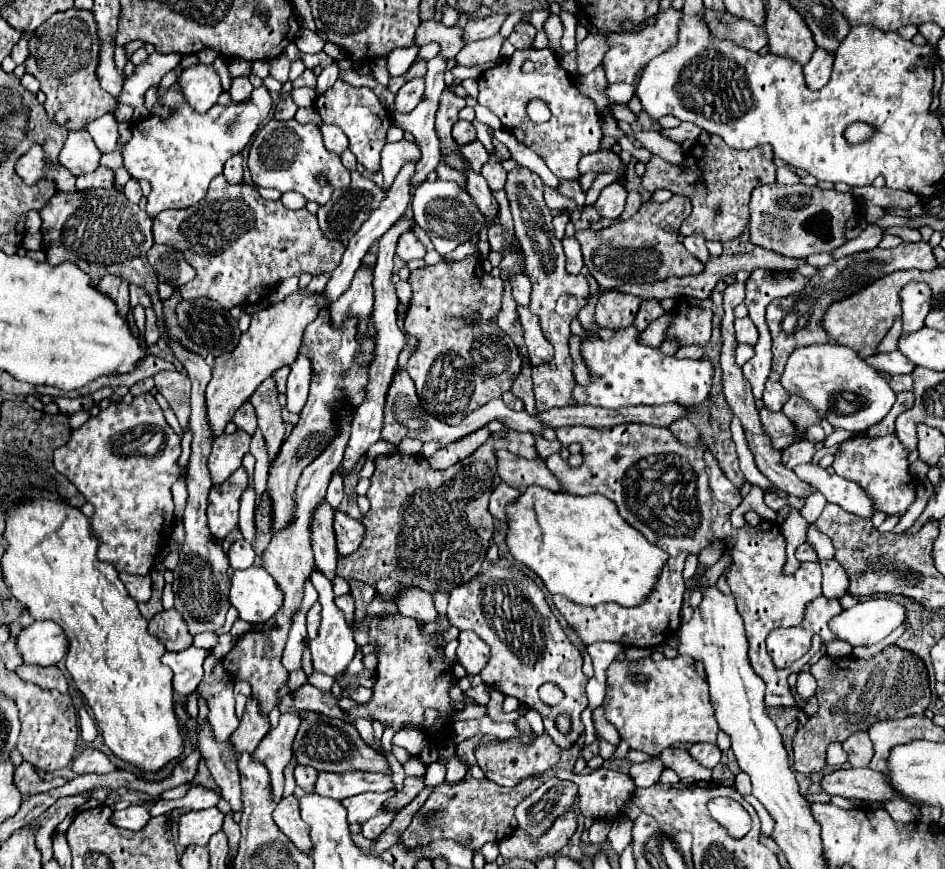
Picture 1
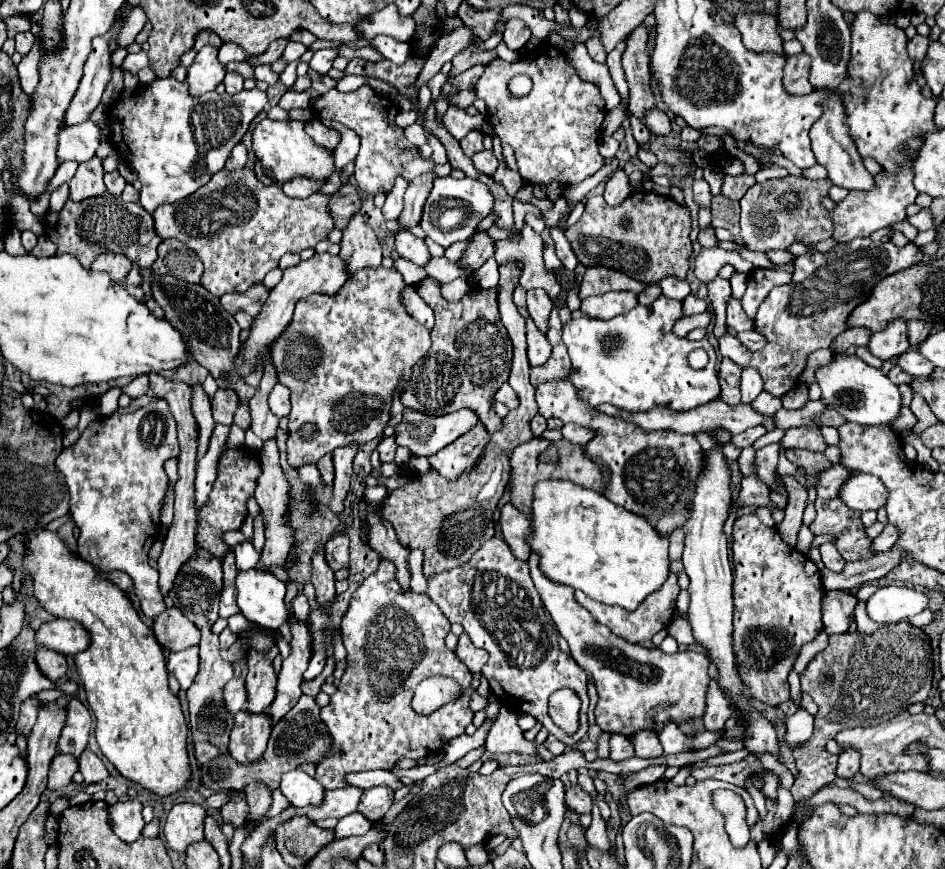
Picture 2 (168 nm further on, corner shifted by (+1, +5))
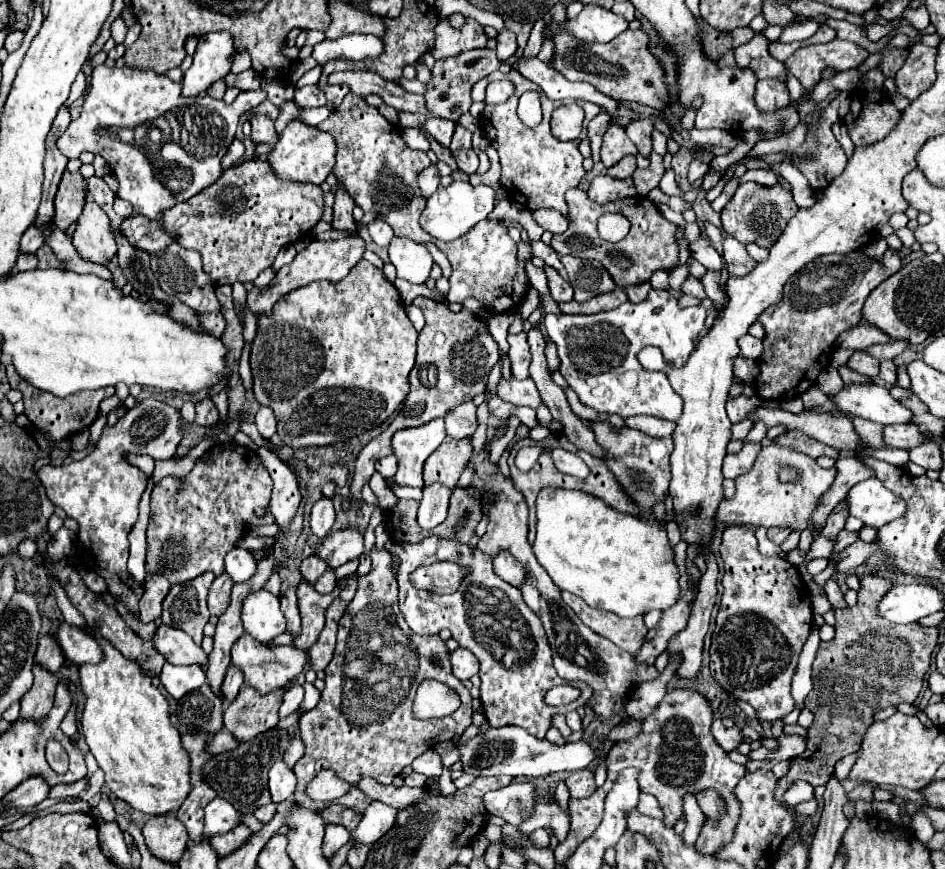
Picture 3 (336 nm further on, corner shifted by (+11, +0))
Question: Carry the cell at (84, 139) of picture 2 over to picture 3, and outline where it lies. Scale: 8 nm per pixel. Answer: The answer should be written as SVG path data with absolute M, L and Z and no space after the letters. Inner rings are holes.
M100 65L92 71L92 89L84 101L82 115L70 123L70 127L58 137L56 145L68 159L78 159L82 151L100 153L112 171L118 173L118 195L132 203L134 213L160 221L160 213L182 201L188 201L200 189L212 185L220 177L220 159L234 141L240 117L250 113L266 99L262 89L242 91L234 103L224 103L204 97L184 97L178 83L172 83L166 75L146 71L134 71L130 67L106 67ZM164 113L176 113L178 119L176 139L160 145L160 153L150 157L144 149L124 143L112 129L136 129L150 125Z

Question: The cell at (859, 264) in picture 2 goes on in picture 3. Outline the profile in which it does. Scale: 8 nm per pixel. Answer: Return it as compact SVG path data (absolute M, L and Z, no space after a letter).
M888 249L882 259L866 257L862 251L846 255L824 255L794 273L786 285L782 301L766 309L758 321L766 335L762 339L764 353L760 357L758 397L784 399L798 397L816 383L822 369L828 367L832 345L842 331L862 321L862 307L874 287L892 277L902 267L898 251Z

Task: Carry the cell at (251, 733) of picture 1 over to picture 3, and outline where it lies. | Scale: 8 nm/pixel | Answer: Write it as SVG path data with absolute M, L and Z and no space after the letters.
M246 633L232 647L232 665L236 665L242 671L244 683L254 691L258 691L260 695L268 695L274 689L284 687L304 669L304 663L306 663L306 653L302 649L296 649L292 645L266 647L258 643L254 637L248 637Z

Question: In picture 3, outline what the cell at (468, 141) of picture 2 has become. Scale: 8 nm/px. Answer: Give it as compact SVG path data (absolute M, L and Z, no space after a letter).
M460 123L456 125L450 149L452 151L456 151L456 149L472 149L472 133L468 129L464 129Z

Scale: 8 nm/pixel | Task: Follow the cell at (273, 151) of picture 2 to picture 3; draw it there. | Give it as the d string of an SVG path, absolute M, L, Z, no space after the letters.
M254 115L252 119L250 119L250 123L252 123L252 141L258 145L258 143L272 143L272 145L276 145L276 141L280 139L278 137L278 133L276 133L276 129L274 129L274 123L272 123L272 119L270 117L266 117L266 115Z

